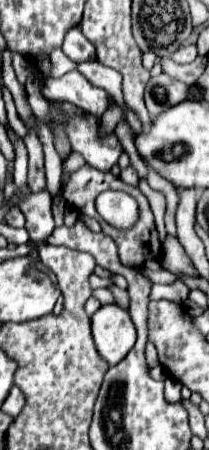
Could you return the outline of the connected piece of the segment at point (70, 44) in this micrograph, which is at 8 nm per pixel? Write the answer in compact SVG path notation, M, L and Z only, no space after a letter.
M74 28L66 34L64 42L62 42L62 52L74 60L74 62L80 62L80 60L94 60L96 58L96 50L94 46L84 38L84 34Z

